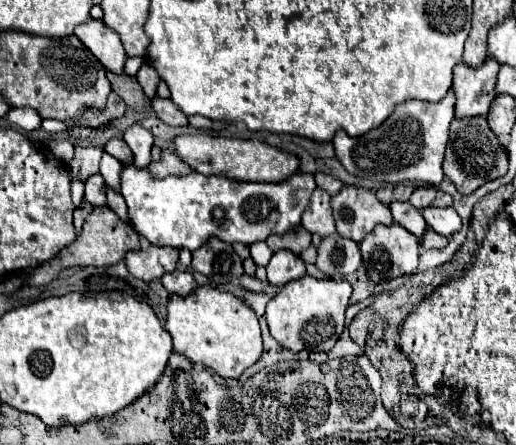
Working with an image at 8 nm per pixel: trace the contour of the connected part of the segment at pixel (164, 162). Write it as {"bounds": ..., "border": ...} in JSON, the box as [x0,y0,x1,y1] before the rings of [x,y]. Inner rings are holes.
{"bounds":[151,148,193,178],"border":[[[165,148],[161,150],[161,160],[155,160],[151,162],[151,172],[159,178],[165,178],[165,176],[185,176],[185,174],[191,174],[193,170],[175,154],[173,148]]]}

